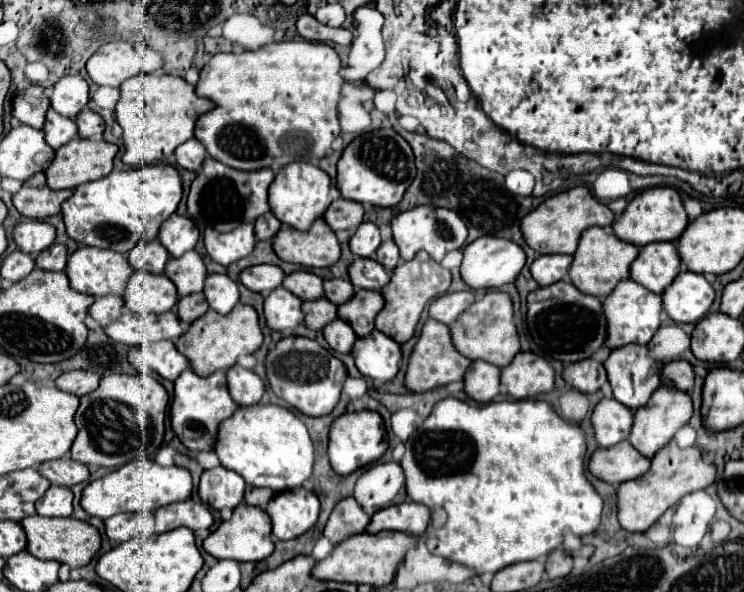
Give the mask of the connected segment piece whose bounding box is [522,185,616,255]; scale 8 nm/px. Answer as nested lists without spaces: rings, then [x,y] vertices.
[[[574,187],[568,191],[562,191],[558,195],[548,197],[542,205],[538,205],[534,211],[530,211],[522,219],[522,233],[526,243],[536,253],[574,253],[578,247],[578,239],[584,229],[588,227],[608,227],[612,225],[616,215],[608,209],[608,205],[596,201],[596,197],[590,193],[588,187]]]

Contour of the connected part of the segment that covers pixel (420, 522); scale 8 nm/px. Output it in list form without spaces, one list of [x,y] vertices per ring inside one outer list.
[[[404,501],[400,505],[390,505],[386,509],[380,509],[372,515],[368,533],[380,533],[380,531],[404,531],[410,535],[424,535],[426,527],[430,523],[430,507],[414,501]]]

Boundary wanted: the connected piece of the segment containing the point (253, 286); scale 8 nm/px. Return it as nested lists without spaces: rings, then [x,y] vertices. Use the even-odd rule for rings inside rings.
[[[254,265],[240,273],[240,281],[250,291],[268,293],[274,287],[280,287],[284,281],[284,271],[278,265]]]

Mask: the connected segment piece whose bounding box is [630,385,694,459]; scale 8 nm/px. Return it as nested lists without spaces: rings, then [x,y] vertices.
[[[662,385],[652,397],[646,407],[640,407],[634,413],[634,431],[630,433],[630,443],[646,457],[654,457],[674,435],[680,427],[684,427],[694,413],[694,405],[688,393],[678,391],[672,385]]]

